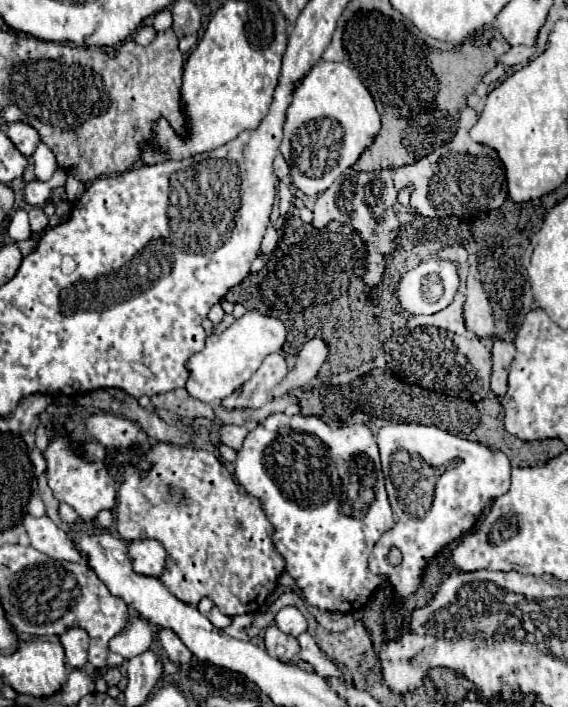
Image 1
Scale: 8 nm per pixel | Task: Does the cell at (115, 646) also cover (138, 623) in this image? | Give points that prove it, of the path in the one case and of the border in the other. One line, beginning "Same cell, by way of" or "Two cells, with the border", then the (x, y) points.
Same cell, by way of (135, 643)

